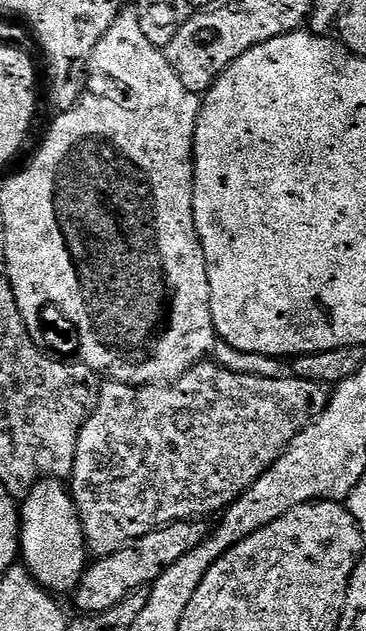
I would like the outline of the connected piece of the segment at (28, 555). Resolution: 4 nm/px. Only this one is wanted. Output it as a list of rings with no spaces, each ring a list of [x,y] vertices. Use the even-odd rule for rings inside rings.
[[[37,484],[27,491],[28,499],[18,510],[18,554],[33,574],[35,585],[48,592],[75,591],[86,569],[86,543],[80,529],[75,505],[67,493],[60,494],[56,484]]]

